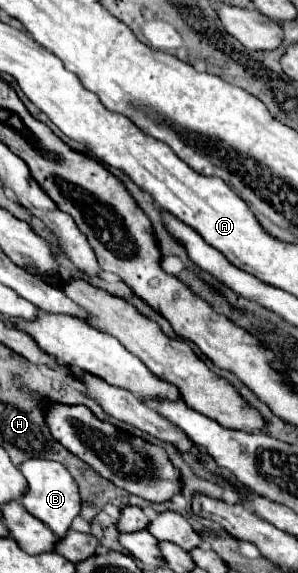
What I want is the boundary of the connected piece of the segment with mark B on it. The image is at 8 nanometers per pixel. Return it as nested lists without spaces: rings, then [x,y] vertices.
[[[31,458],[27,462],[23,462],[21,466],[23,476],[29,482],[29,492],[19,500],[29,514],[33,514],[35,518],[39,518],[43,524],[47,524],[59,538],[63,538],[67,534],[67,530],[71,528],[71,522],[75,516],[79,516],[81,512],[81,498],[79,498],[79,490],[77,490],[77,482],[73,480],[73,476],[63,468],[63,464],[53,462],[53,460],[41,460],[41,458]]]

